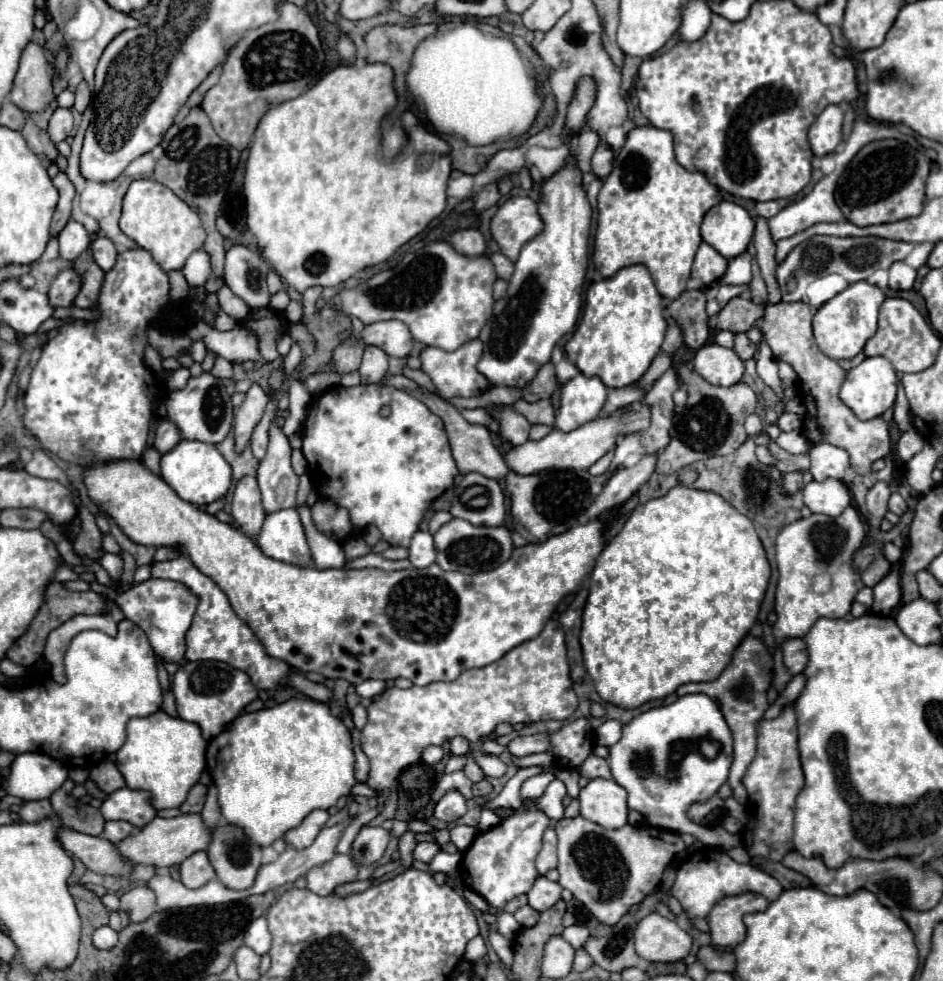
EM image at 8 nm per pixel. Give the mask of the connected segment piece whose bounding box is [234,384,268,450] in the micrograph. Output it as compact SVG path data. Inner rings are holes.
M252 384L250 390L246 392L244 402L234 412L236 450L242 450L248 444L250 434L252 434L254 426L260 422L266 404L268 404L268 394L262 390L260 384Z

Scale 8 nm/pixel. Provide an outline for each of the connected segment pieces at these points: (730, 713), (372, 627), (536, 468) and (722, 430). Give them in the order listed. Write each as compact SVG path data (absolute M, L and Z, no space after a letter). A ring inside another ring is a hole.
M746 636L740 646L736 648L732 662L728 664L728 668L714 680L714 682L698 682L698 684L684 684L680 686L676 692L678 696L686 696L692 692L702 692L710 698L714 698L720 704L720 710L734 734L734 762L730 768L730 776L728 776L728 784L732 788L732 796L740 802L746 804L746 788L742 784L742 776L746 772L746 768L750 766L750 762L754 760L756 754L756 726L760 722L760 718L764 716L766 708L768 708L768 688L772 684L772 654L768 650L768 646L764 644L762 638L754 638L754 636Z
M138 460L88 466L84 482L88 486L88 496L110 514L134 542L144 546L182 546L182 552L192 558L196 568L224 590L234 612L254 630L272 658L284 660L298 672L320 672L334 680L344 678L354 686L368 678L390 680L398 676L426 686L430 682L456 680L464 670L496 662L514 646L542 632L542 626L552 616L558 602L594 570L596 558L604 548L604 526L600 520L590 520L546 542L516 548L510 560L498 568L472 576L446 572L438 564L424 570L408 568L398 572L384 572L378 568L300 568L262 554L244 532L184 502L160 476L152 474Z
M644 402L630 404L626 408L616 410L608 418L596 418L572 432L562 432L562 430L552 430L546 438L540 442L528 440L526 444L512 448L506 454L506 464L510 470L518 474L536 474L542 470L550 468L590 468L596 460L600 460L608 450L614 448L614 442L618 436L630 436L634 432L642 432L650 426L650 406Z
M684 364L678 366L678 374L688 390L688 404L682 414L674 416L674 426L670 432L672 440L656 464L658 474L672 474L696 460L704 460L710 456L732 454L748 438L744 430L744 420L756 412L756 394L744 382L728 388L712 386Z

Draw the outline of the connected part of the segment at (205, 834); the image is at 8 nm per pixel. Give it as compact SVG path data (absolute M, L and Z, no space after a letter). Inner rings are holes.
M180 814L174 818L156 816L148 826L136 830L130 838L122 840L116 846L118 846L120 854L134 864L168 868L172 864L184 862L188 856L192 856L198 850L206 850L208 844L210 844L210 830L206 828L202 816L200 814Z

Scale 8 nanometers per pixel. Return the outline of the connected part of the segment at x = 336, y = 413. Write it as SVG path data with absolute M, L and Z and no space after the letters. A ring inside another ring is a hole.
M338 386L318 396L310 404L308 418L304 422L302 454L308 462L308 472L316 490L320 490L320 496L328 498L340 508L346 508L350 512L354 530L376 526L390 546L404 548L410 546L410 538L418 530L430 504L452 486L458 474L442 418L430 412L426 404L408 392L392 386ZM384 404L392 408L390 416L386 418L380 416L380 408Z

